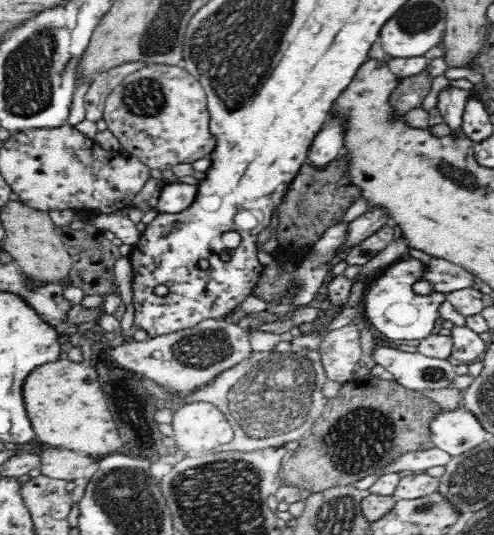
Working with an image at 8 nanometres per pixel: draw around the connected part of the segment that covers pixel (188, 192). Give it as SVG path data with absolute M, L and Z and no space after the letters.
M162 182L156 210L159 213L179 214L195 200L197 186L186 183Z

